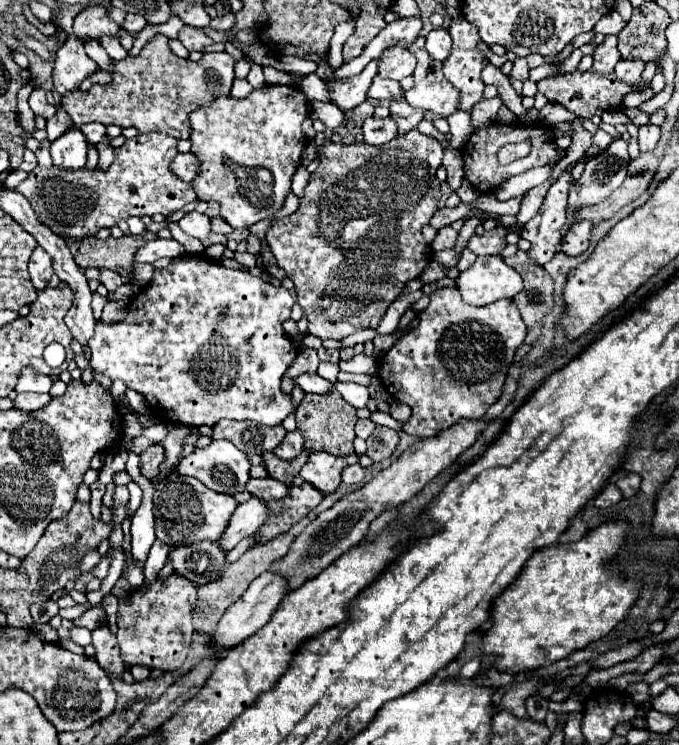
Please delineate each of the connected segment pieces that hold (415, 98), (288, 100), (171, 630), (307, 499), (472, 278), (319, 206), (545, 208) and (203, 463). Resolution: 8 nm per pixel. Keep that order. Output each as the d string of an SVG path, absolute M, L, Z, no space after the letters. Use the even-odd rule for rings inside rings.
M415 44L408 49L416 56L416 70L412 74L416 86L406 92L406 102L412 108L430 112L434 116L454 114L458 90L450 86L450 82L444 78L442 62L432 60L424 48L419 49Z
M264 86L252 90L248 98L236 100L232 96L220 96L210 106L194 110L190 114L192 122L192 150L200 162L200 174L194 178L194 190L200 200L216 200L220 204L220 216L232 228L250 228L252 224L276 214L286 200L294 172L300 166L302 148L306 146L306 136L302 132L302 122L308 118L308 98L296 86Z
M172 572L164 580L154 582L130 592L126 598L118 600L118 640L124 644L126 668L134 664L158 668L164 672L174 672L184 664L190 650L194 626L192 626L192 606L196 602L196 582ZM136 642L136 648L130 648Z
M304 482L302 486L290 486L290 492L284 500L268 500L272 512L266 524L258 530L256 542L264 544L274 536L290 530L296 522L306 518L322 502L322 498L324 494L320 494L320 490Z
M478 256L478 260L456 282L462 298L470 306L488 306L502 298L514 298L524 282L502 256Z
M412 128L410 132L406 132L404 136L396 136L392 142L384 144L384 146L370 146L366 142L354 142L354 144L334 144L330 140L326 140L322 152L320 152L320 166L312 172L312 178L304 190L304 196L300 198L300 206L292 216L280 218L276 224L270 226L266 240L270 244L272 254L276 256L278 266L282 266L286 270L286 276L294 282L294 290L296 290L296 300L298 304L304 308L304 314L308 318L308 332L326 340L326 338L334 338L334 340L342 340L350 334L354 334L358 328L376 328L380 318L384 316L386 308L398 298L398 294L402 292L404 284L408 280L418 278L424 268L430 264L432 260L432 248L424 242L422 238L422 228L430 224L430 218L436 214L438 210L438 202L440 202L440 182L436 180L436 170L442 164L442 144L432 138L432 136L424 136L420 134L416 128Z
M566 168L550 184L538 216L534 216L524 226L522 238L532 242L532 250L528 252L528 256L542 266L558 252L558 244L562 242L560 230L566 222L566 200L568 200L570 184L572 184L572 176L570 170Z
M212 440L212 444L204 450L194 450L190 456L186 456L184 460L178 462L176 470L184 476L192 476L198 478L202 484L206 484L208 488L222 492L222 494L238 494L244 492L246 482L250 480L250 460L244 452L240 452L232 442L228 440Z

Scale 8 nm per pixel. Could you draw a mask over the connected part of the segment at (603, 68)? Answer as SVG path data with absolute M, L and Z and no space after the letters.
M606 36L604 42L596 48L592 72L596 74L612 74L614 66L620 62L620 52L616 48L616 36Z

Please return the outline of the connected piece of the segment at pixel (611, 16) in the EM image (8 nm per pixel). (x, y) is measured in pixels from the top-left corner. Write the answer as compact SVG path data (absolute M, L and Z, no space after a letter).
M612 10L612 12L608 12L608 14L598 22L598 26L596 26L594 30L596 30L596 32L602 32L602 34L620 34L620 32L626 28L626 24L628 24L628 22L624 22L622 16L620 16L616 10Z

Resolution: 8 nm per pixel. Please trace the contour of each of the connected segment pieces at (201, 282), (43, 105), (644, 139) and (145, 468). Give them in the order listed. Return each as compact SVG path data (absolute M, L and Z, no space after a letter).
M186 256L186 258L174 260L170 266L162 268L162 270L154 270L152 282L138 296L132 298L132 302L128 306L128 316L124 322L118 322L118 324L98 322L96 324L96 334L88 342L90 364L92 364L94 372L100 372L100 374L108 376L110 380L122 380L126 384L126 388L132 388L132 390L144 394L150 404L150 414L158 422L164 422L164 424L180 422L184 426L196 426L196 428L208 426L210 428L216 422L220 422L222 418L230 418L230 420L252 420L252 422L266 424L266 426L278 426L278 424L282 424L282 420L288 414L294 414L294 410L296 410L292 396L284 394L280 388L284 372L288 370L288 366L292 364L292 360L300 352L298 344L282 328L282 324L290 318L292 306L294 306L294 298L290 296L290 292L284 286L274 286L274 284L264 282L262 278L256 278L244 270L226 268L220 262L206 260L204 256Z
M34 88L32 90L32 94L30 94L30 108L32 108L32 112L36 116L42 116L42 118L52 118L54 112L56 112L56 106L46 102L46 92L42 88Z
M648 124L648 126L642 126L642 128L640 128L638 144L640 144L640 150L642 150L642 152L654 150L656 144L658 144L658 140L660 140L660 128L658 128L658 126Z
M152 444L148 446L142 454L140 454L140 472L154 480L160 474L160 466L164 462L164 450L160 444Z

